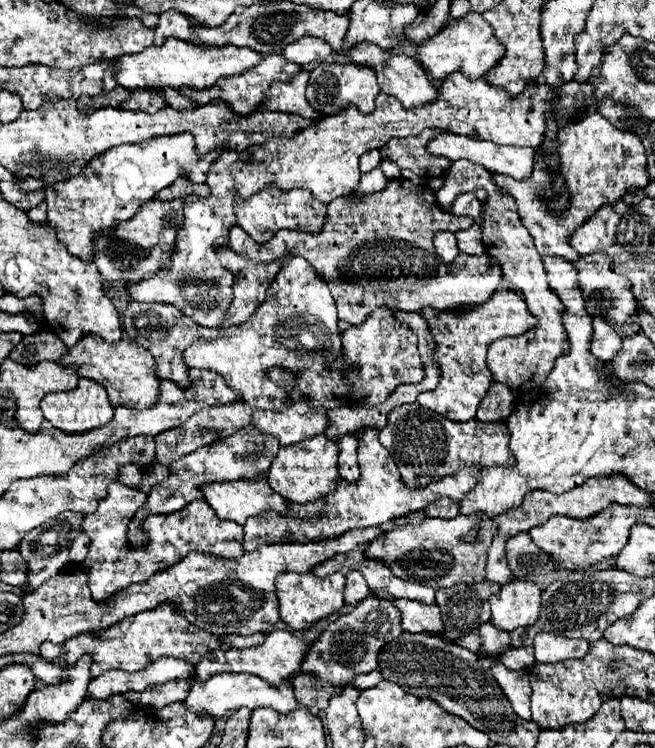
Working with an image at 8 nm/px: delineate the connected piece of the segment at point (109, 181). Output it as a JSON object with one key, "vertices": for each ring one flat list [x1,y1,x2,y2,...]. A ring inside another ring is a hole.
{"vertices":[[189,132,171,134,171,136,155,136,155,138,137,142,137,144,123,144,123,146,109,148,103,154,89,160,89,164,79,172,79,176,59,180,45,188,45,200,47,200,47,212,49,212,47,222,51,226,55,226,57,238,67,246,67,250,73,256,77,256,81,260,91,260,91,256,93,256,91,240,93,240,95,230,113,228,113,226,117,226,117,222,129,220,129,216,133,216,137,212,137,208,141,206,143,200,151,200,161,188,173,184,181,174,185,174,191,182,205,182,211,164,223,152,225,152,225,148,213,148,213,152,199,156,195,142,193,142,193,134,189,134]]}

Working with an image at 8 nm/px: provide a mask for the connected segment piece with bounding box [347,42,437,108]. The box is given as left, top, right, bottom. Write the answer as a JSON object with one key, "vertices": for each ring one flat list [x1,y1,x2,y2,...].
{"vertices":[[359,42,359,44,351,46,351,48,347,48,347,58,351,62,355,62,355,64,367,64,367,66,371,66,375,70,375,74,377,74,377,82,379,82,381,92,399,98,405,108,421,106,425,102,431,102,437,96,437,88,433,88,433,84,427,78,423,66,417,64,417,60,413,60,413,58,405,56,405,54,393,54,391,50,383,50,377,44]]}

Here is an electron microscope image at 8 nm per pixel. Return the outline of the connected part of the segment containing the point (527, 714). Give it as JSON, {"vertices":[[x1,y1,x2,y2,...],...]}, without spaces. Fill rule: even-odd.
{"vertices":[[493,658,491,672,493,672,493,678,497,680,497,684,501,686,501,690,505,692,507,700,511,702,513,710,517,712,517,716,529,720,531,718,531,710,529,710,529,696,531,696,529,672,527,670,523,670,523,672,509,670,497,658]]}

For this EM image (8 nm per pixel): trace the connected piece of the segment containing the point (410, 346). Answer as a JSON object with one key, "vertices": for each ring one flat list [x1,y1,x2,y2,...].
{"vertices":[[377,308,365,322,341,332,341,354,329,368,339,370,351,384,351,398,367,406,381,404,397,386,417,384,423,380,423,362,417,352,417,336,409,326,399,324,389,308]]}

